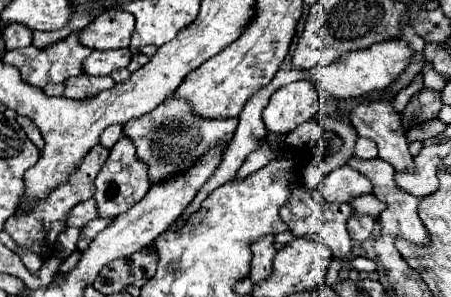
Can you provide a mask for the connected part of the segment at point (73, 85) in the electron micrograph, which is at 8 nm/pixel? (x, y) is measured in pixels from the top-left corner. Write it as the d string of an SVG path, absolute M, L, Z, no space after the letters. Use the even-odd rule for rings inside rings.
M78 75L78 77L66 81L64 97L68 97L68 99L86 99L86 97L94 97L100 91L106 91L110 87L114 87L114 79L110 75L106 75L106 77Z

